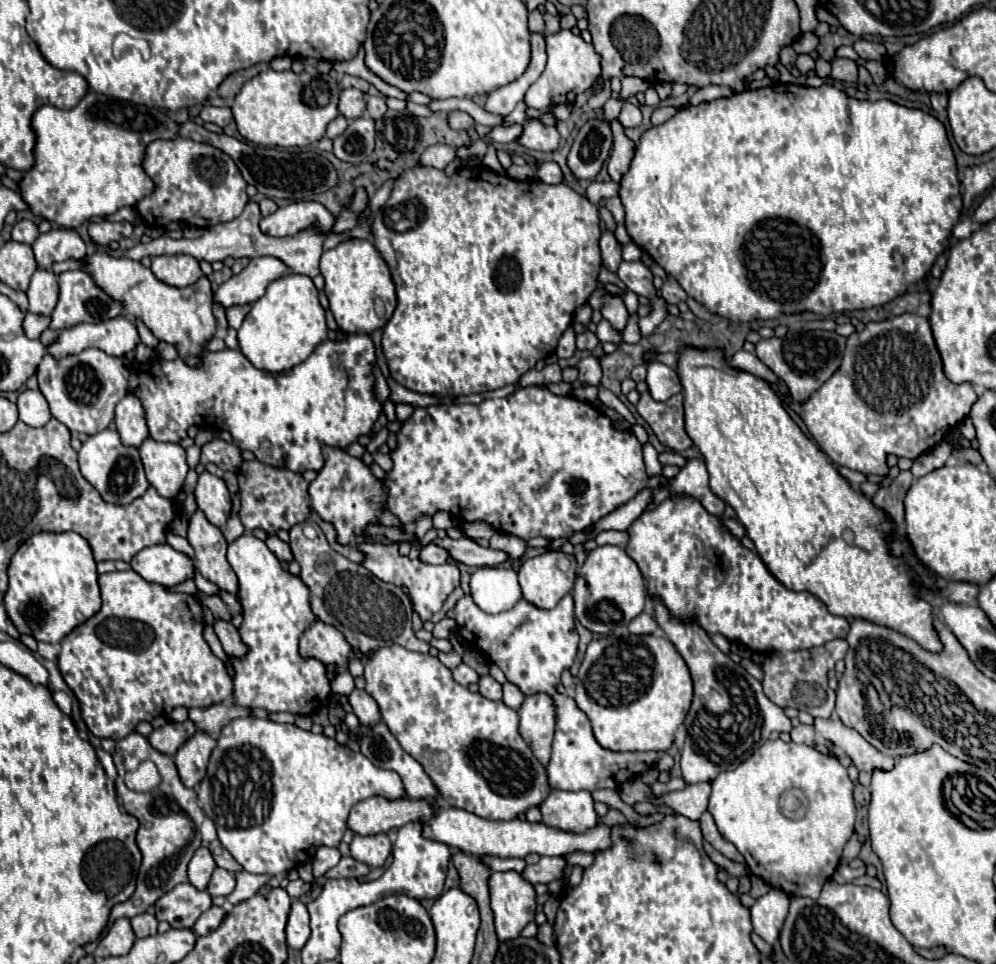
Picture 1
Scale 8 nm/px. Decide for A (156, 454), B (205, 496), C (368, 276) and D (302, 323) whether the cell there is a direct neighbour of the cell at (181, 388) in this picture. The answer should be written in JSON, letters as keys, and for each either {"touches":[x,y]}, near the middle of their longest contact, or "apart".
{"A":{"touches":[163,441]},"B":"apart","C":{"touches":[357,333]},"D":{"touches":[283,370]}}

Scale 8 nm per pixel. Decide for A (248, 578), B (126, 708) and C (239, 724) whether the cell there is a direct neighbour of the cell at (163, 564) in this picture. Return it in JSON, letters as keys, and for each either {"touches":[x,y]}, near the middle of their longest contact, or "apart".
{"A":"apart","B":{"touches":[148,581]},"C":"apart"}

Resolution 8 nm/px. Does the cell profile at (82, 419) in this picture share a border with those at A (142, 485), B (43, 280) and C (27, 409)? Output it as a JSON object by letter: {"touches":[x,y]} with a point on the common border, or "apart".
{"A":{"touches":[99,431]},"B":"apart","C":{"touches":[46,402]}}

